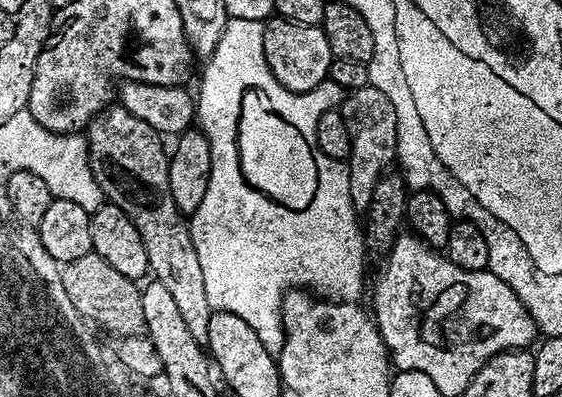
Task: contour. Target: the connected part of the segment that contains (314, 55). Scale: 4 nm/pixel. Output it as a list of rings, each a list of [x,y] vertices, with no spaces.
[[[269,17],[262,26],[262,48],[274,80],[290,92],[310,92],[328,78],[333,56],[330,40],[326,40],[326,32],[321,26],[294,24],[285,18]]]

